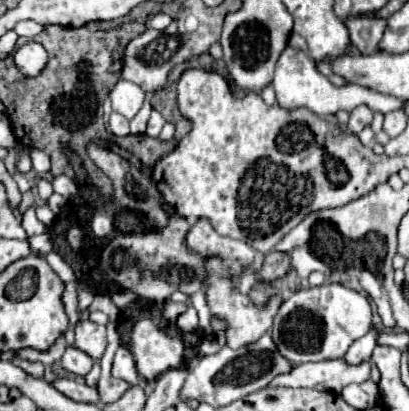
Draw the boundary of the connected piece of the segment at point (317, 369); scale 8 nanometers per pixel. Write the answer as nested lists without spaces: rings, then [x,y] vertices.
[[[325,360],[325,362],[305,362],[293,366],[289,374],[279,374],[269,384],[271,388],[317,388],[325,392],[341,392],[343,386],[351,382],[369,380],[371,362],[359,366],[349,366],[343,360]]]

